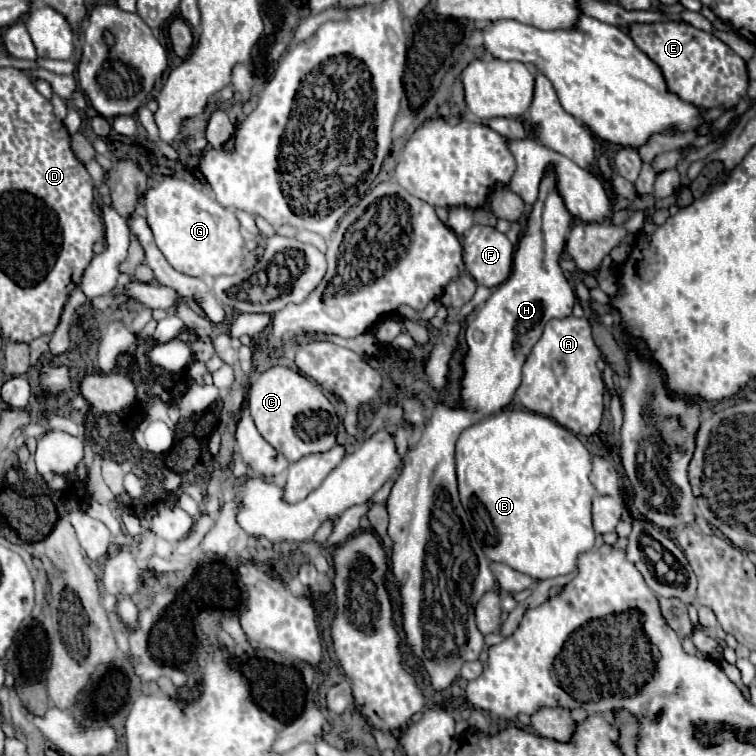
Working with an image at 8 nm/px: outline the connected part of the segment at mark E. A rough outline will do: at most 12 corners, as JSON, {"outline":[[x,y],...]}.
{"outline":[[682,21],[628,35],[706,113],[746,95],[746,61]]}

